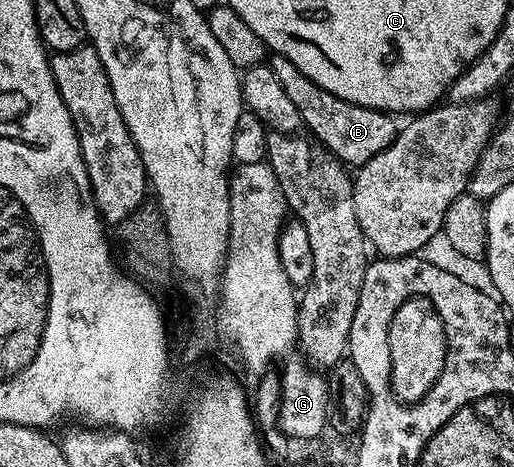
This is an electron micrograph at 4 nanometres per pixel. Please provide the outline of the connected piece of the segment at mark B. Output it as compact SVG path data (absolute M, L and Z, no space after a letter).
M272 54L269 59L269 66L273 77L277 77L277 85L285 89L285 94L289 96L289 101L297 109L301 117L303 127L322 146L326 147L340 163L344 165L358 165L377 157L399 136L400 124L395 123L396 116L386 111L369 109L361 105L353 105L349 101L341 101L341 97L333 97L329 89L321 89L321 85L313 85L293 61L284 55Z

